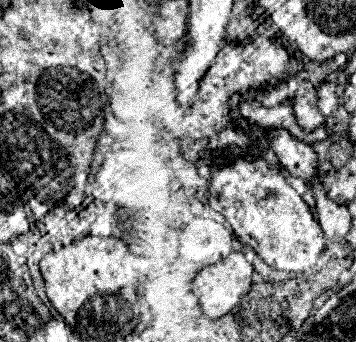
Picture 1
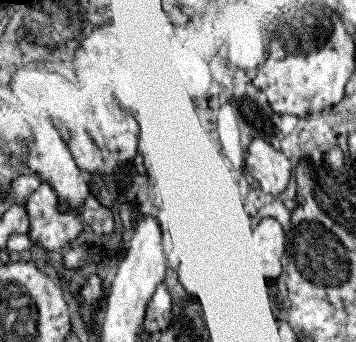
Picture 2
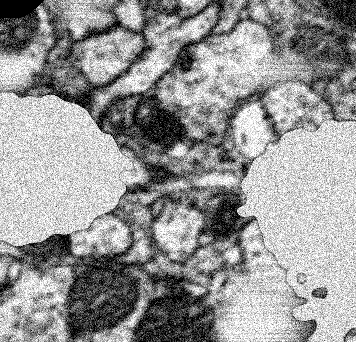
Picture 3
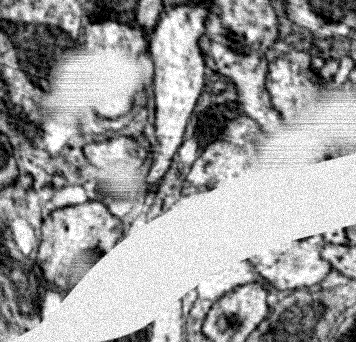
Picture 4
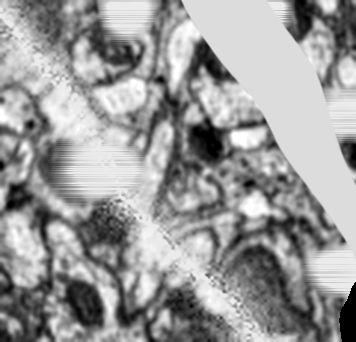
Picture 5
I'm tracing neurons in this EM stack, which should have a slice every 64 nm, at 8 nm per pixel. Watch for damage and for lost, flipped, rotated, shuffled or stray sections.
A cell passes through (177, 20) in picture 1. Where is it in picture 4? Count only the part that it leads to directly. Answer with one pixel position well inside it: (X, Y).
(149, 4)

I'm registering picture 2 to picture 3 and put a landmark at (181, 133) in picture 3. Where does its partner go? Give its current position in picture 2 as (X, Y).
(130, 163)

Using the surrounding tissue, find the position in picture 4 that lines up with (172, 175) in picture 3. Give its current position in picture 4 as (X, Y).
(169, 150)

